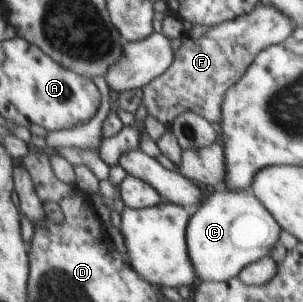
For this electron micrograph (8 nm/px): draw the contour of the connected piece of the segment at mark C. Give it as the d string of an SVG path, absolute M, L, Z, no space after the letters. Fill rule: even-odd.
M210 190L209 196L202 200L197 210L191 216L191 226L187 228L187 250L191 250L191 266L195 268L195 276L202 282L225 282L234 278L239 272L253 262L268 256L276 242L282 228L275 222L271 212L267 210L259 198L248 190Z

